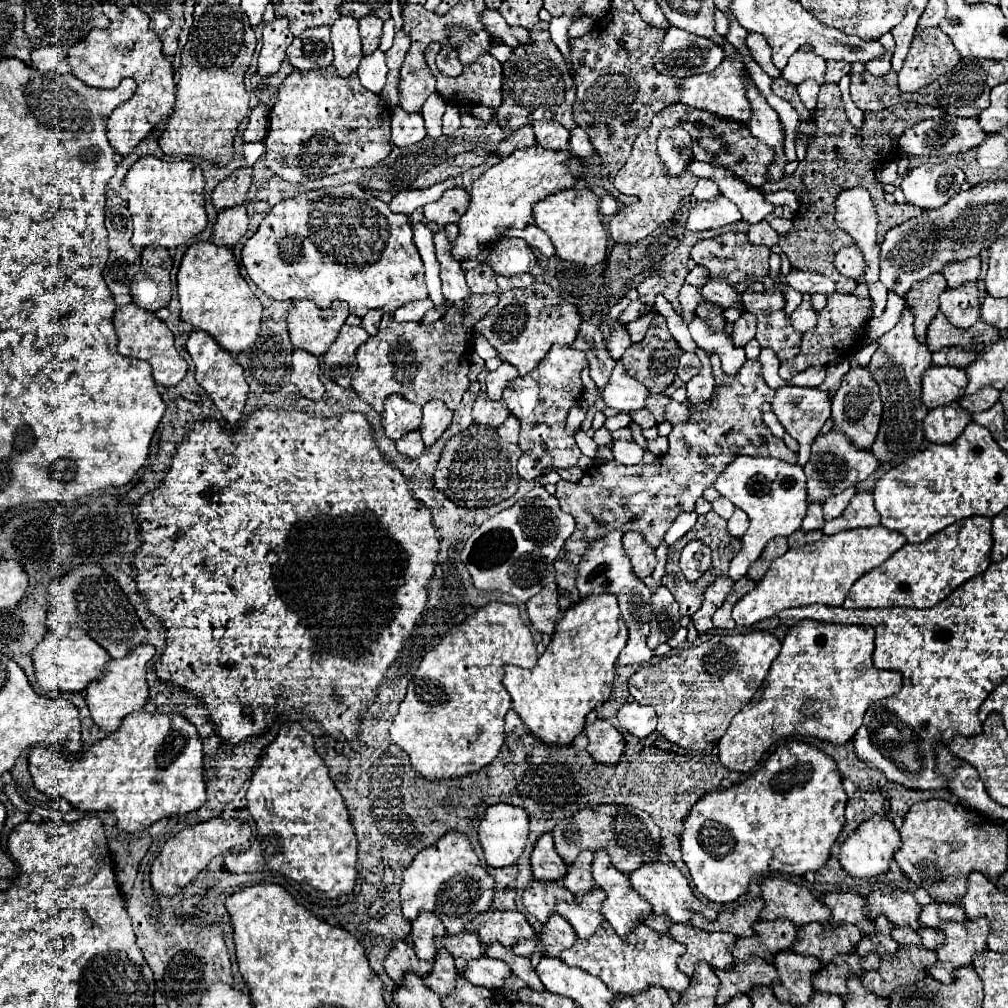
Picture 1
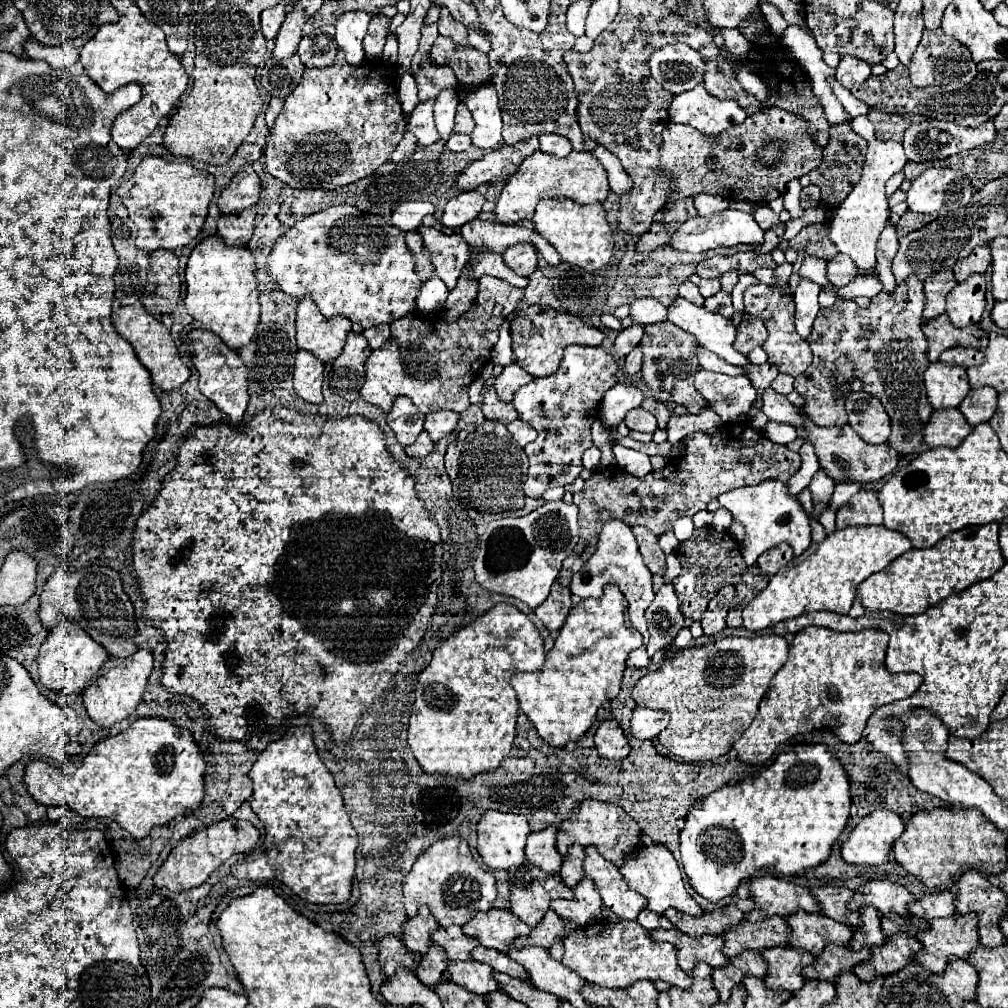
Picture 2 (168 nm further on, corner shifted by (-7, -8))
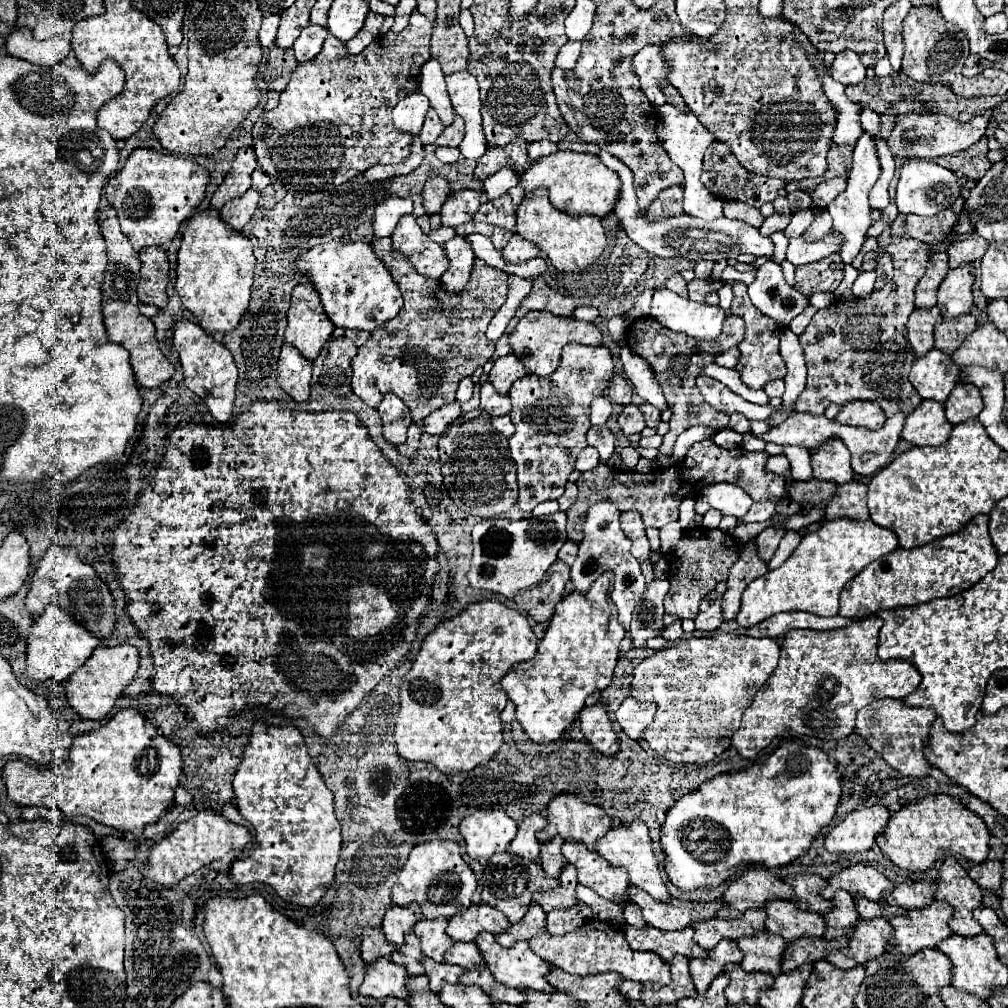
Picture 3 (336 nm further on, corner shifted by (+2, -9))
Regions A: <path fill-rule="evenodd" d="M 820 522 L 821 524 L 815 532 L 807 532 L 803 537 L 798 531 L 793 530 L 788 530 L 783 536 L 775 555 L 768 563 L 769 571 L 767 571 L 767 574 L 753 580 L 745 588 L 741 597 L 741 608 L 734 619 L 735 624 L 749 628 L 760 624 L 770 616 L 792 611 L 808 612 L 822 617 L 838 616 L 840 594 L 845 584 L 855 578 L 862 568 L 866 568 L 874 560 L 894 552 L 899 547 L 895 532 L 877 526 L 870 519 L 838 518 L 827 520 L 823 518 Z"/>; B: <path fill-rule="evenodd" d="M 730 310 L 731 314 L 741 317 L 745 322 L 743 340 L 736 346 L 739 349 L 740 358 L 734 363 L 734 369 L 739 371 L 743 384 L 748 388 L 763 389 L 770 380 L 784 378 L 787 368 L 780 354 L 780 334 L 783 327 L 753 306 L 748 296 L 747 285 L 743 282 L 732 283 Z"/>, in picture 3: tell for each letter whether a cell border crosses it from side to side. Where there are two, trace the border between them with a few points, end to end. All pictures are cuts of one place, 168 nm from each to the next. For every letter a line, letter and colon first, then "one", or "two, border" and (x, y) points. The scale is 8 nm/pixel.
A: two, border (802, 537), (788, 557), (777, 567), (769, 570)
B: one

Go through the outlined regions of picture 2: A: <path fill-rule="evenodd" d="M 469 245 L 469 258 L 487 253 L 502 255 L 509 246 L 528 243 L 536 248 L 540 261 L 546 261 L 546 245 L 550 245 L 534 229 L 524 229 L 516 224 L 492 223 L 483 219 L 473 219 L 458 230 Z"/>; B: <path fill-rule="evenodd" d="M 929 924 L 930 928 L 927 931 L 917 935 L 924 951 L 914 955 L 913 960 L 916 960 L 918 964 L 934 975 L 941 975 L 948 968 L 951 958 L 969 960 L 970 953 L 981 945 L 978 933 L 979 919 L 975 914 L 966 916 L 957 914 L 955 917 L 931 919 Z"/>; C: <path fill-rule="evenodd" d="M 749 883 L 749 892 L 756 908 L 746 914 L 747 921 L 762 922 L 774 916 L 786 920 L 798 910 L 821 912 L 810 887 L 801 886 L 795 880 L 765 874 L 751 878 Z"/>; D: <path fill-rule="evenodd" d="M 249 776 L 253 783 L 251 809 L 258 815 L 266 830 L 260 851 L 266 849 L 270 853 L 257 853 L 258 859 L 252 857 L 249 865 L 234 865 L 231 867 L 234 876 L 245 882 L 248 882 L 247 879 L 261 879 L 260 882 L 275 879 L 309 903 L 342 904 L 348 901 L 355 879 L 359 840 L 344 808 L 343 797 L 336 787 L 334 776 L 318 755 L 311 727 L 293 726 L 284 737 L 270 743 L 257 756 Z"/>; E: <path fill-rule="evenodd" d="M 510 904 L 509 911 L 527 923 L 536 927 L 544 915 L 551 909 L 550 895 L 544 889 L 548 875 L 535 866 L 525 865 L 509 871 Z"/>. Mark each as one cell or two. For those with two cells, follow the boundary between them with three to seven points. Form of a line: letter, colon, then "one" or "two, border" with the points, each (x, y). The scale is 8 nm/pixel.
A: one
B: one
C: one
D: one
E: one

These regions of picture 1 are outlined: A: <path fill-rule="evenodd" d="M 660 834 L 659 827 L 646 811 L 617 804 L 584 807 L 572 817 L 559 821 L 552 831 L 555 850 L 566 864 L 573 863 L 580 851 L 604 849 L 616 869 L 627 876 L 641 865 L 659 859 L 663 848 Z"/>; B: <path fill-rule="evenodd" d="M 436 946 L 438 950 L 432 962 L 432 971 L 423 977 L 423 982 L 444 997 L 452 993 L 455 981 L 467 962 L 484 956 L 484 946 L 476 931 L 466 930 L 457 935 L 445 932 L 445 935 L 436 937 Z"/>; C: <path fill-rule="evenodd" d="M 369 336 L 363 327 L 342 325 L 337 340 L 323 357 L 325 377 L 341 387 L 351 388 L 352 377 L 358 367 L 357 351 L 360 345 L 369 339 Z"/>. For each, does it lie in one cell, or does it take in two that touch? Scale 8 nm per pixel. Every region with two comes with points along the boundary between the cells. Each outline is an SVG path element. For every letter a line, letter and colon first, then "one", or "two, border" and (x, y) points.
A: one
B: two, border (438, 948), (442, 946), (452, 956), (455, 970), (458, 973)
C: one

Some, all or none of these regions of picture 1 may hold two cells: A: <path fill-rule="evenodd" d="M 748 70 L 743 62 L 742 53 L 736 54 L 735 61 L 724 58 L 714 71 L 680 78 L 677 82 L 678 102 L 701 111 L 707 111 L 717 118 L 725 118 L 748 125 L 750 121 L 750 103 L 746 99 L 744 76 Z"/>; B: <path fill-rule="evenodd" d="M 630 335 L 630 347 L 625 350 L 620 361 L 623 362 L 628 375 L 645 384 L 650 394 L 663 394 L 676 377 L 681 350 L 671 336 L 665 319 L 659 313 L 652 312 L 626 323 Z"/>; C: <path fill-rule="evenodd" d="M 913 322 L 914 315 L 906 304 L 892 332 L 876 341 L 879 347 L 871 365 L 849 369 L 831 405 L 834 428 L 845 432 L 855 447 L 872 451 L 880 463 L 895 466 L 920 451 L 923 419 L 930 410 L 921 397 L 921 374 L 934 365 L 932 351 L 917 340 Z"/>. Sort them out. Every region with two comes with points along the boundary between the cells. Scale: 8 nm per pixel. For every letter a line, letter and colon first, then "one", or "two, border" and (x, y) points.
A: one
B: two, border (656, 314), (652, 317), (640, 341), (630, 344)
C: two, border (868, 366), (870, 376), (879, 387), (882, 406), (881, 420), (870, 449)

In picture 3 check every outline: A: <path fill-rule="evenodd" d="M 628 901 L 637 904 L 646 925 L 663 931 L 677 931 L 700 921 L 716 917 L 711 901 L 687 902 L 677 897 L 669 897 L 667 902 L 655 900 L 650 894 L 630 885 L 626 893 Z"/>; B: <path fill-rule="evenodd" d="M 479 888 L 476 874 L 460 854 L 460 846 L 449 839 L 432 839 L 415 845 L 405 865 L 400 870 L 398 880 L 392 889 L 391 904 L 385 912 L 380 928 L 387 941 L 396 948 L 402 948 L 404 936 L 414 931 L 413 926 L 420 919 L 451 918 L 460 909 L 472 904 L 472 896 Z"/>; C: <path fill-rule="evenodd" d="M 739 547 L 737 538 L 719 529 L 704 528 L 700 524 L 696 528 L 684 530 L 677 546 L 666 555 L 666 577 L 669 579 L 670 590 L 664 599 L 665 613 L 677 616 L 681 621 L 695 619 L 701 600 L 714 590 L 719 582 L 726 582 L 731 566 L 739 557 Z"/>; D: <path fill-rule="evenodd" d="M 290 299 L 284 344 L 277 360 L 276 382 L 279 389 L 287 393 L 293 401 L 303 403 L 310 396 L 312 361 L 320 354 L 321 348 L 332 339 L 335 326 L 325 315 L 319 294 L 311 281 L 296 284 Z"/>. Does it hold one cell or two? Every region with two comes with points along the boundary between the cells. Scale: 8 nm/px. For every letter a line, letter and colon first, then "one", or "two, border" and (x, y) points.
A: one
B: two, border (395, 904), (402, 905), (414, 901), (420, 907), (424, 918)
C: one
D: two, border (284, 343), (289, 343), (311, 361)

